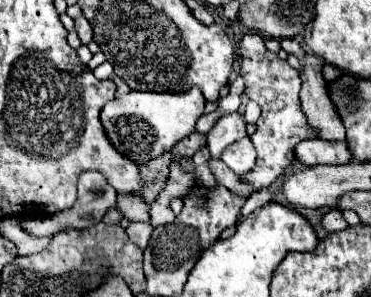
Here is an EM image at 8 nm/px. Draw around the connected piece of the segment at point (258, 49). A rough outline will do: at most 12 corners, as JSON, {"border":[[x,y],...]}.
{"border":[[242,36],[244,92],[262,110],[250,136],[256,192],[290,170],[296,144],[316,138],[298,98],[300,74]]}

